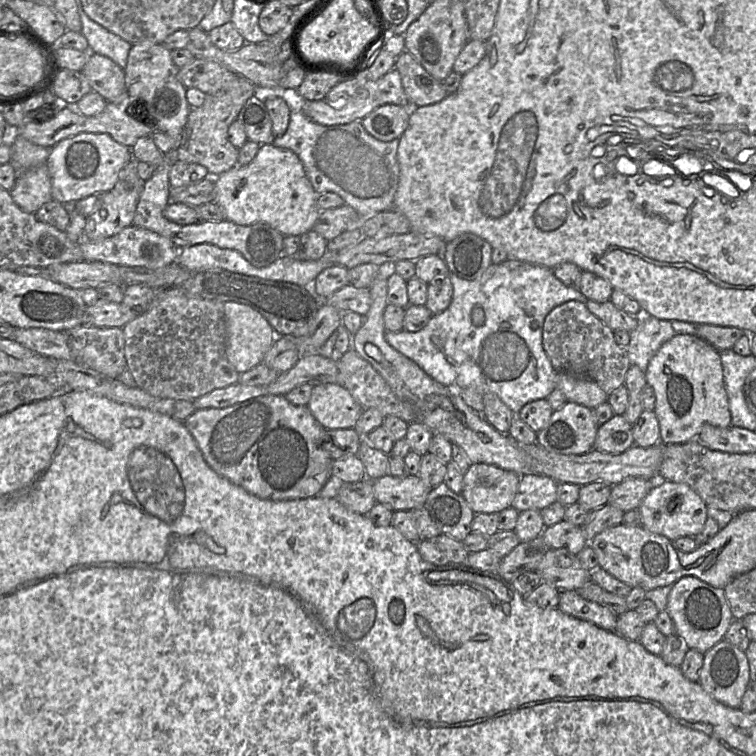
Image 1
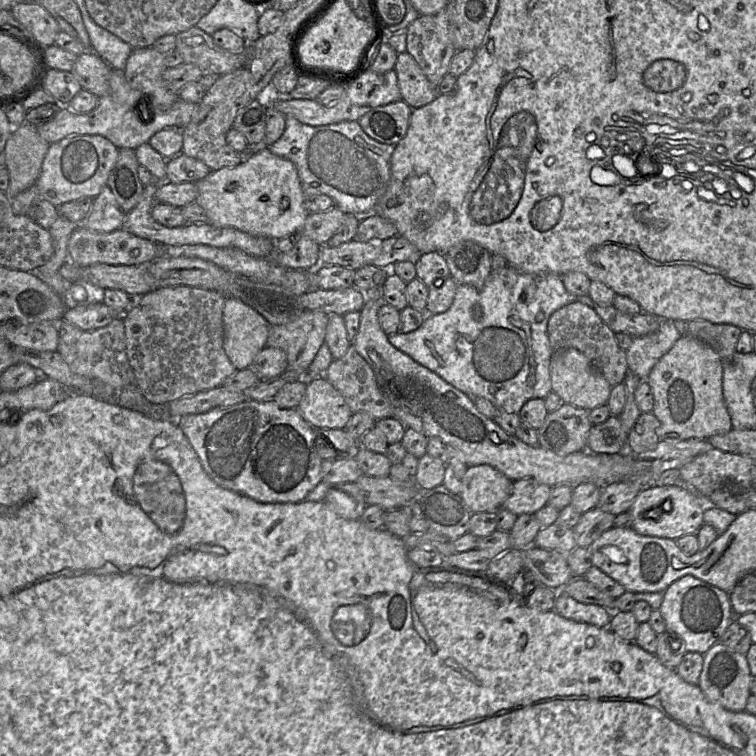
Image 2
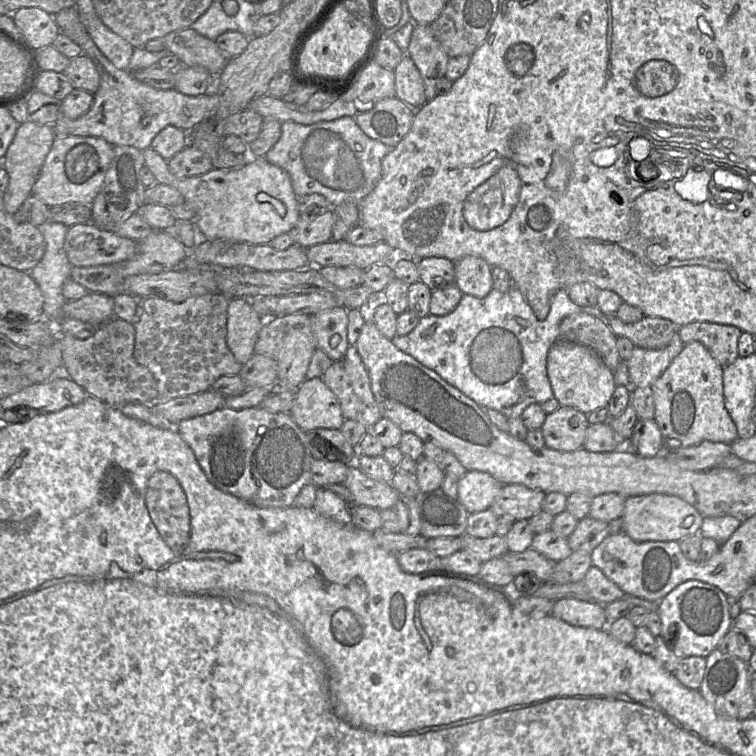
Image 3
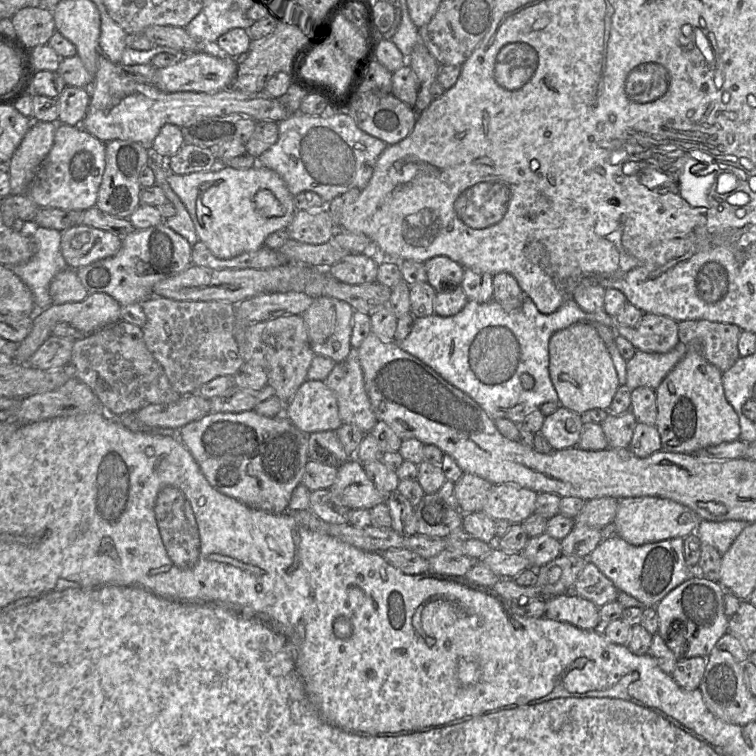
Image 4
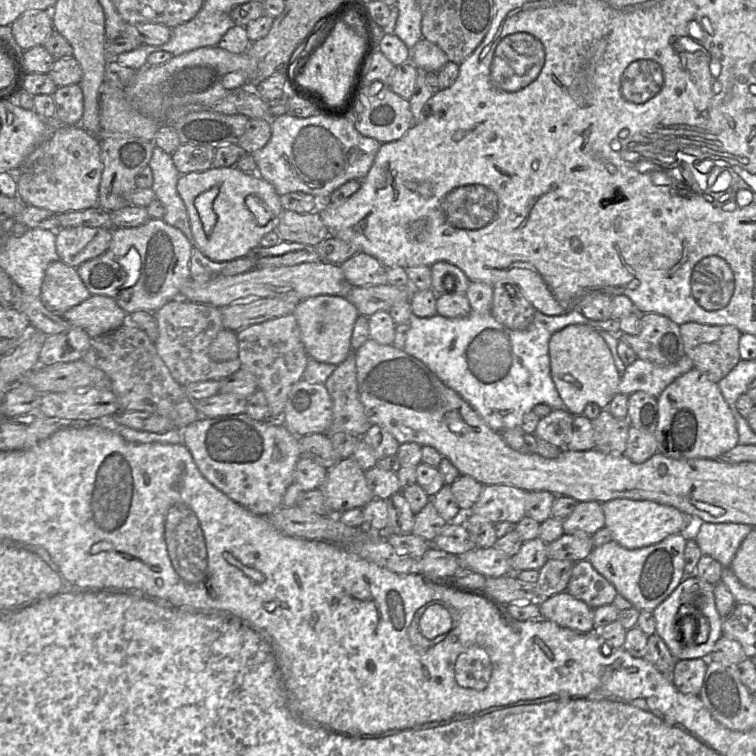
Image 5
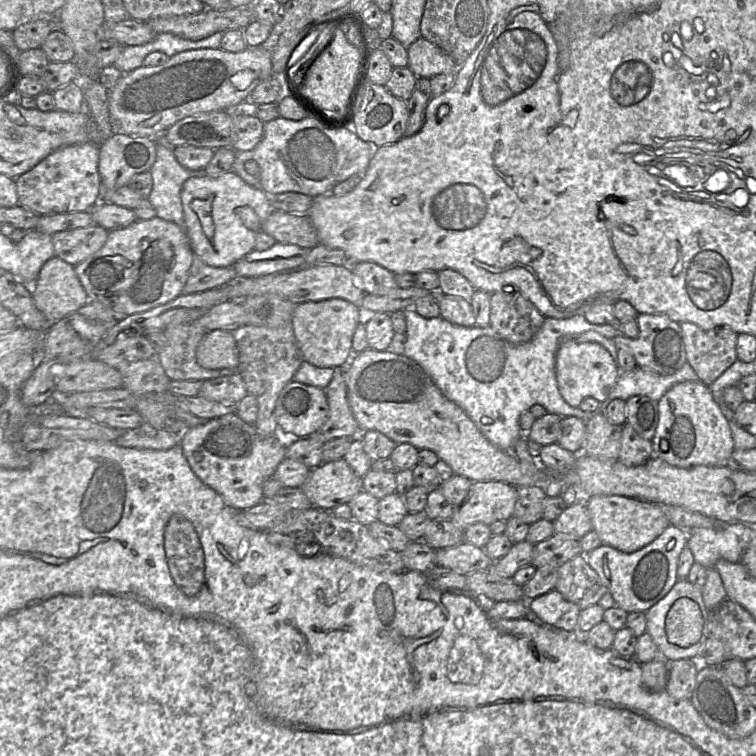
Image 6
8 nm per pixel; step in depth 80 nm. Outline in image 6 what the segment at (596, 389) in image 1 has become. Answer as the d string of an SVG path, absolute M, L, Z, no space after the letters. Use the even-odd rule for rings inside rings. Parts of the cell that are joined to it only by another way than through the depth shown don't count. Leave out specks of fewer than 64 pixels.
M575 338L564 339L556 353L556 378L559 392L563 399L572 407L579 407L586 397L593 397L599 402L607 399L620 375L620 370L616 365L610 352L597 342L579 342Z

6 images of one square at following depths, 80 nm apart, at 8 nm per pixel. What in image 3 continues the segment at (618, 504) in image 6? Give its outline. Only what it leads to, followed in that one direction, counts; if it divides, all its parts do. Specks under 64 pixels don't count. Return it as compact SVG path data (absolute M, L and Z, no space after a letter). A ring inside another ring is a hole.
M650 493L627 497L622 513L624 532L636 542L680 541L699 534L704 517L691 504L678 496Z

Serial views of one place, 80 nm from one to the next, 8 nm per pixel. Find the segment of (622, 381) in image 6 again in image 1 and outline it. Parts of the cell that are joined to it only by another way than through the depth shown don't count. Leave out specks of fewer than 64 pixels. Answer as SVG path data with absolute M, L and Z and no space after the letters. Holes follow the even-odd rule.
M640 316L638 326L629 332L630 342L626 351L630 364L645 372L657 350L675 334L671 321L653 316Z

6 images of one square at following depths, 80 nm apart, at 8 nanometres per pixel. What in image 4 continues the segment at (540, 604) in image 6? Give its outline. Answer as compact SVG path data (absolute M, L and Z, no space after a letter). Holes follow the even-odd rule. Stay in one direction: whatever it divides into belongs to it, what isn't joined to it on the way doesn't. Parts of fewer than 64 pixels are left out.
M573 592L548 598L545 618L583 630L601 628L599 607Z

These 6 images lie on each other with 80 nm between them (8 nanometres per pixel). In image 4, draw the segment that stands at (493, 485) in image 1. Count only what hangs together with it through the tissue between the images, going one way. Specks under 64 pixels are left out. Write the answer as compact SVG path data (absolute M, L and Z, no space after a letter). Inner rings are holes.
M464 473L455 483L455 493L459 510L465 514L482 511L492 484L470 473Z

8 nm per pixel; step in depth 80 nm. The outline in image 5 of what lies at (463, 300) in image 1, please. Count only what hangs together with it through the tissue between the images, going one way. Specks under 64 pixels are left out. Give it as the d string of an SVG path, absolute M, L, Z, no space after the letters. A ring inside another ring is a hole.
M579 309L561 315L546 315L536 310L531 324L521 330L506 327L491 313L471 311L469 315L458 318L439 314L418 317L412 313L403 350L425 363L448 387L466 400L492 430L501 433L506 429L521 428L523 416L538 404L547 404L552 410L567 410L551 377L549 340L553 333L572 324L590 325L614 335L620 333L619 319L592 320L585 317Z

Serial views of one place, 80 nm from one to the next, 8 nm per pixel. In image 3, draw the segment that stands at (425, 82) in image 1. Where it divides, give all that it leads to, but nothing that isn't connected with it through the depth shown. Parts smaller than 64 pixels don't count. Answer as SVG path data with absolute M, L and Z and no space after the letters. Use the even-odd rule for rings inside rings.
M405 54L394 69L395 97L413 109L418 109L427 102L424 83L412 58Z

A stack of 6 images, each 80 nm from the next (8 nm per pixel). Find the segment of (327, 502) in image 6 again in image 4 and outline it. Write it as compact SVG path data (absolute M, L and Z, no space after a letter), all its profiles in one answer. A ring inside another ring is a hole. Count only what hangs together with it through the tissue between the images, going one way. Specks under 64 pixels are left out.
M355 457L338 468L335 482L329 489L344 506L350 509L371 509L385 502L387 498L367 477L363 464Z

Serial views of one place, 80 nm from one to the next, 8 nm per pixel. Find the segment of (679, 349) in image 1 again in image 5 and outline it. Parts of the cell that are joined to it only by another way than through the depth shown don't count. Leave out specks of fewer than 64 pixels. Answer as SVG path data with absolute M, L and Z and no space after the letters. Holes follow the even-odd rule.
M692 368L690 371L676 378L670 383L657 398L658 401L658 425L654 433L657 441L657 452L674 459L693 459L693 458L706 458L718 459L722 454L731 450L738 444L738 430L736 420L731 412L731 409L720 391L718 383L708 379L708 377L697 368Z

